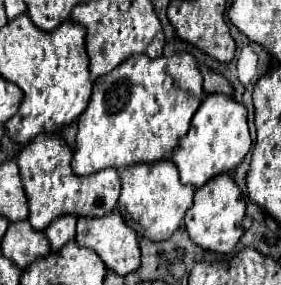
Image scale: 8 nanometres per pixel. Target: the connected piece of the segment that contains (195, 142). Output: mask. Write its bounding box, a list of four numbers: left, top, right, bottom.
[173,95,251,187]

